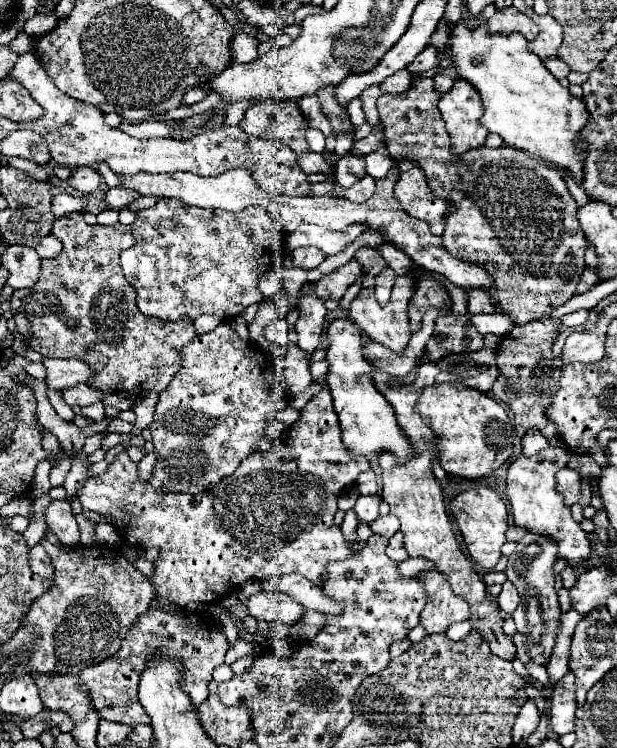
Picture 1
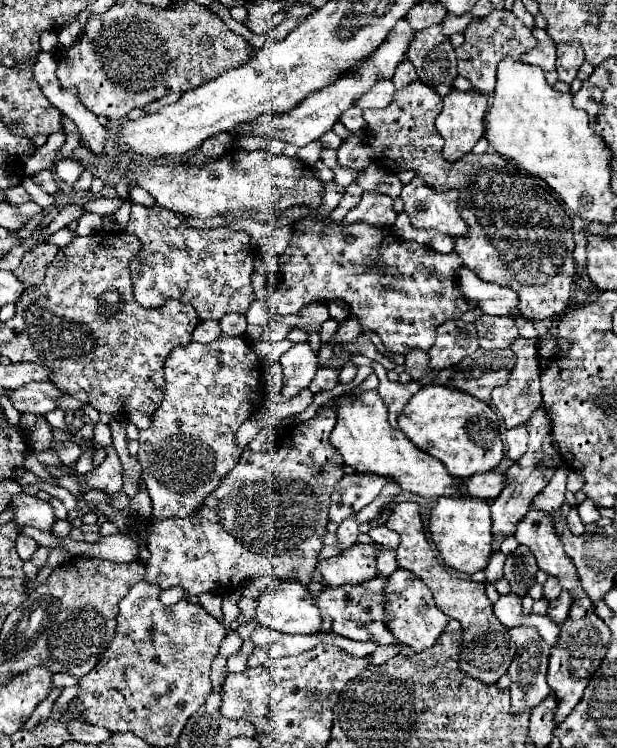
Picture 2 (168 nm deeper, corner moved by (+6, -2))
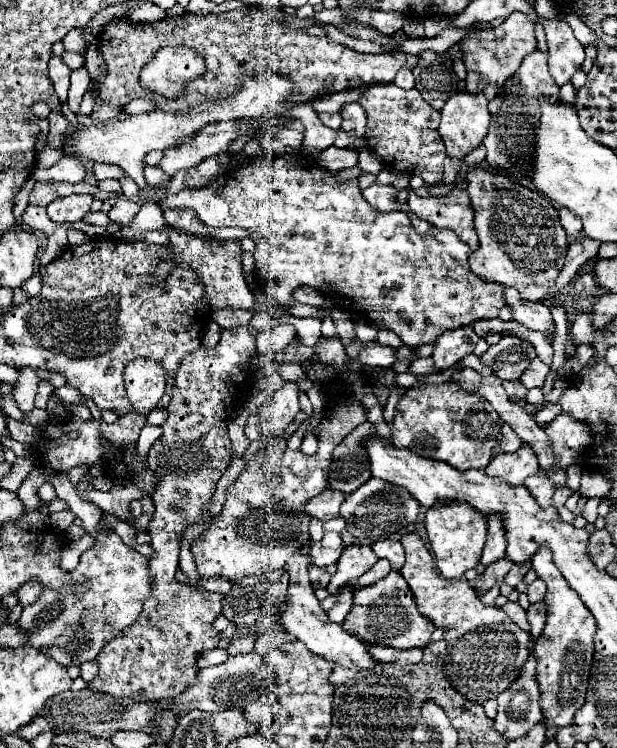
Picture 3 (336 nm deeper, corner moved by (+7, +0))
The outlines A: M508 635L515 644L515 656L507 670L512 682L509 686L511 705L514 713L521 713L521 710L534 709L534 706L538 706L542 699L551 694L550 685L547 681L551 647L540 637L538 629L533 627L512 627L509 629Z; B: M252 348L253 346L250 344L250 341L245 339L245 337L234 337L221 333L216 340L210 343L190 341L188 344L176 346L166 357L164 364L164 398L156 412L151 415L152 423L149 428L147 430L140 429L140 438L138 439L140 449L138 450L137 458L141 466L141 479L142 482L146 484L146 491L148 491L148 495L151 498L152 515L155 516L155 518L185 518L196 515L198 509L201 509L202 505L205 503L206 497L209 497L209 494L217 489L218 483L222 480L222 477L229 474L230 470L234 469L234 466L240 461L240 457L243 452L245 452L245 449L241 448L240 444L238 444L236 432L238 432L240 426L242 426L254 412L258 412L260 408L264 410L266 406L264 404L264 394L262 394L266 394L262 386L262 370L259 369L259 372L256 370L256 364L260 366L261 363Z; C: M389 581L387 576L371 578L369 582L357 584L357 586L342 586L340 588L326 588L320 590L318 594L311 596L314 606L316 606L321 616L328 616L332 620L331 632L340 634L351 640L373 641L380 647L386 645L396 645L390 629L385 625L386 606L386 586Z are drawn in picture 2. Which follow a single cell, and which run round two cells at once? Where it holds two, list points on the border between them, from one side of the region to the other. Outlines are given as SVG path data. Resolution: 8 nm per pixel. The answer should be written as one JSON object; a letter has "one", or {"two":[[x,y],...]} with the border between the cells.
{"A":"one","B":"one","C":"one"}

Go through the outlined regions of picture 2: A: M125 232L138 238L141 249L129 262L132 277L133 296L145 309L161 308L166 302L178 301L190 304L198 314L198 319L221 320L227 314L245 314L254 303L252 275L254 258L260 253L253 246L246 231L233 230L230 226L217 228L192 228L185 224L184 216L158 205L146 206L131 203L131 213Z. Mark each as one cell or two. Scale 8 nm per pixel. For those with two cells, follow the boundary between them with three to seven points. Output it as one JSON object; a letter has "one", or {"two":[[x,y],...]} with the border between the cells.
{"A":"one"}

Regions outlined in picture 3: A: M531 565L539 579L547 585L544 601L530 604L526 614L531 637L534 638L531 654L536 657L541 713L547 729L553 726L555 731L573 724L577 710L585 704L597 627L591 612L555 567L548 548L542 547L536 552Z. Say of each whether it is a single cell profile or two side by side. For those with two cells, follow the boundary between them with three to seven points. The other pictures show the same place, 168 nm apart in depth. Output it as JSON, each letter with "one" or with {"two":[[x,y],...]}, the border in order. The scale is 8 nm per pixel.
{"A":{"two":[[544,600],[545,620],[543,629],[534,639]]}}

